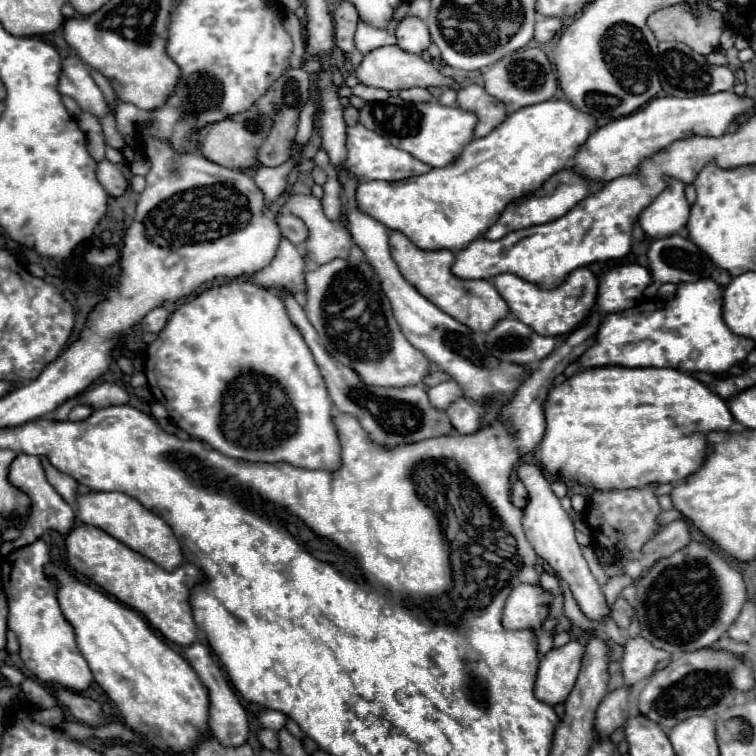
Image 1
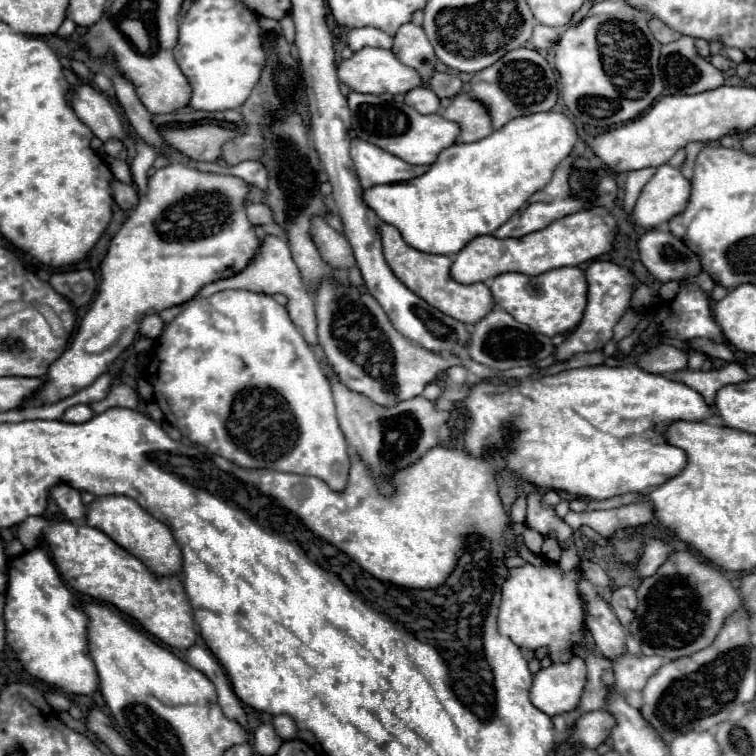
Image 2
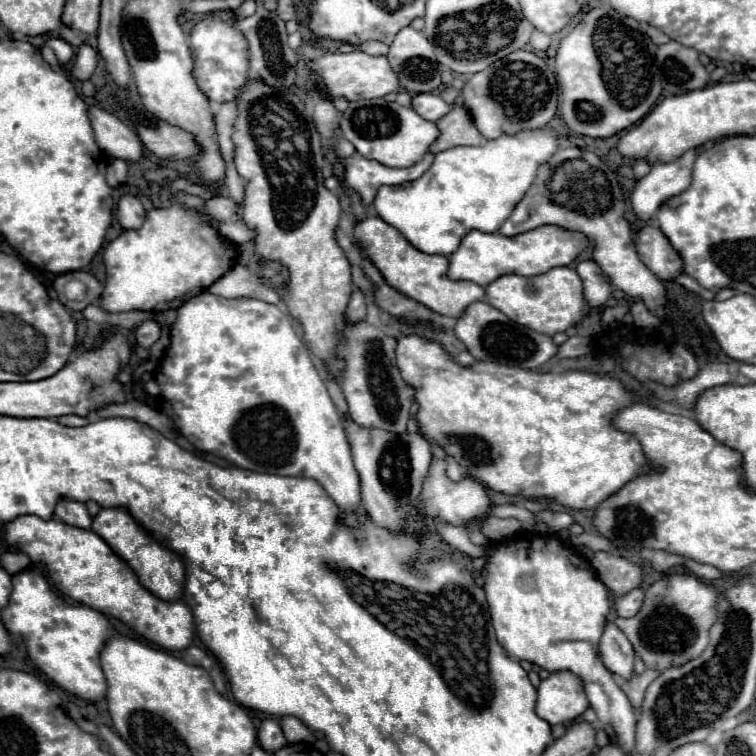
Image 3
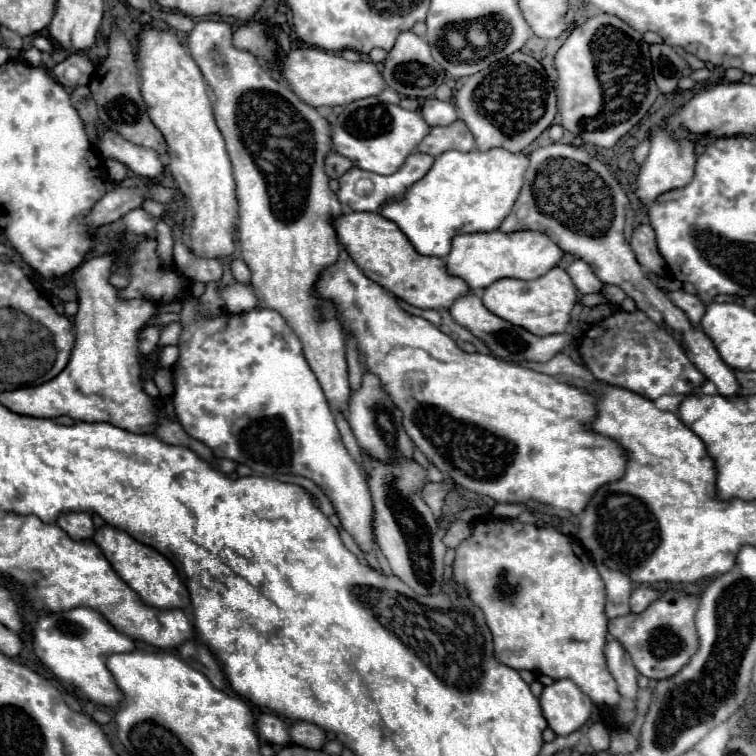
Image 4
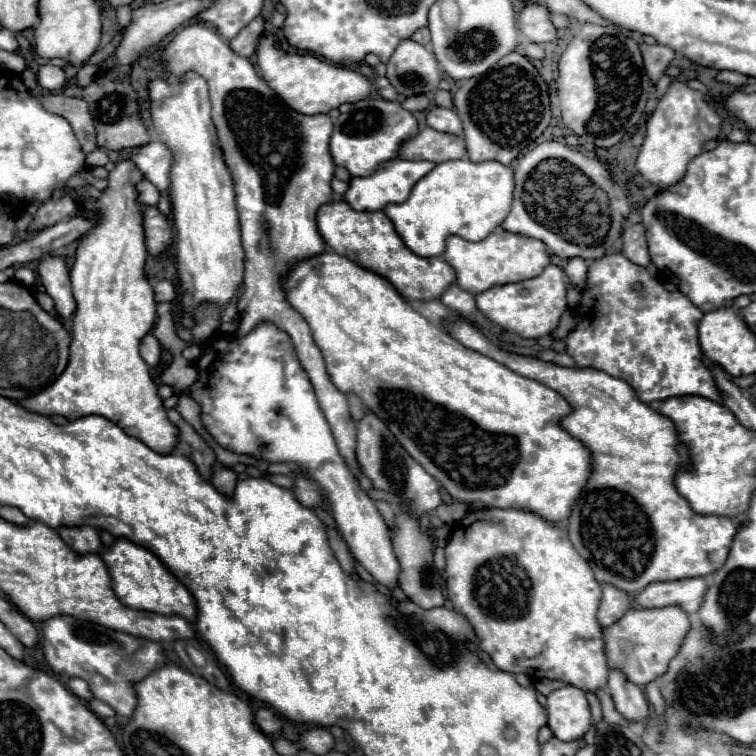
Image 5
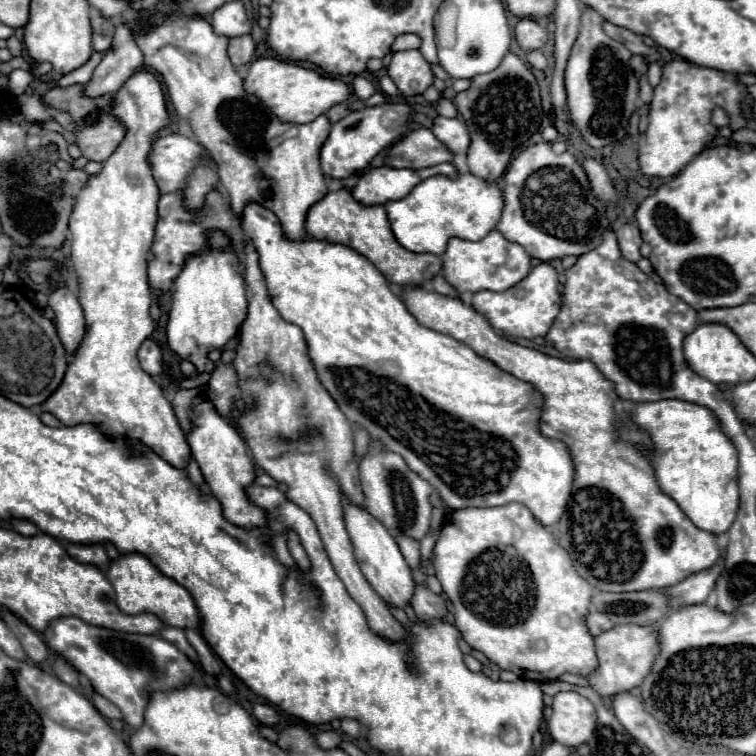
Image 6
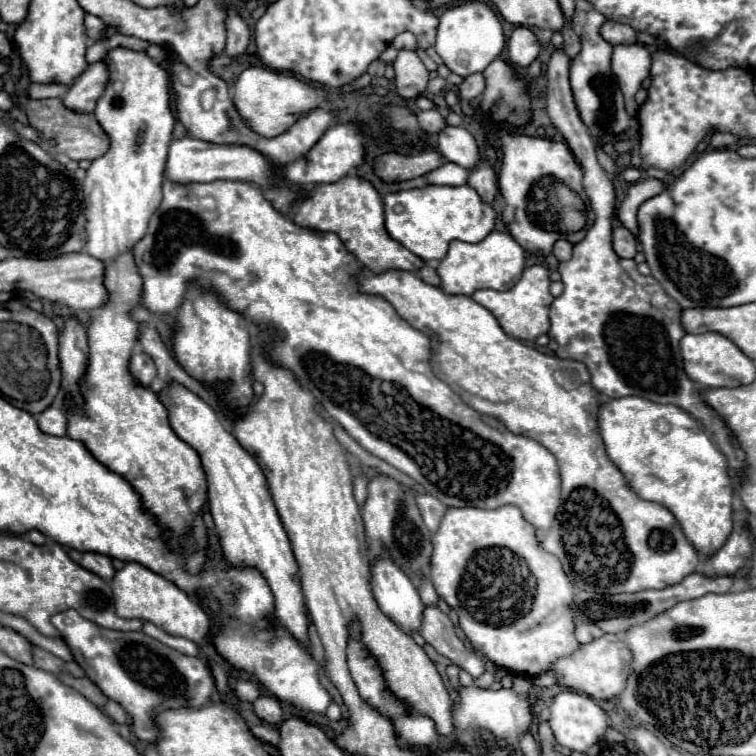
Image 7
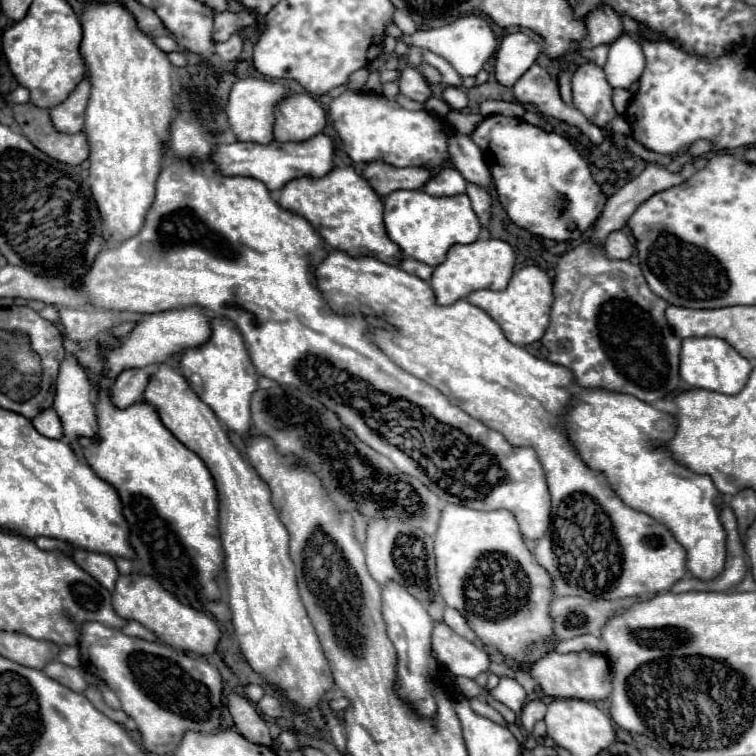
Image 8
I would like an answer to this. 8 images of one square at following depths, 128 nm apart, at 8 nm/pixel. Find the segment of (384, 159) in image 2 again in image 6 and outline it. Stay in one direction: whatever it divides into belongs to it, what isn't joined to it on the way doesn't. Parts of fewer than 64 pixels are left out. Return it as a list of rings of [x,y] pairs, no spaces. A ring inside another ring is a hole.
[[[450,162],[436,164],[430,168],[420,168],[420,170],[410,170],[410,168],[390,168],[390,166],[380,166],[380,168],[370,168],[366,170],[356,188],[352,190],[352,196],[356,202],[364,206],[376,206],[376,204],[386,204],[390,200],[402,200],[418,182],[434,176],[434,174],[456,174],[456,168]]]

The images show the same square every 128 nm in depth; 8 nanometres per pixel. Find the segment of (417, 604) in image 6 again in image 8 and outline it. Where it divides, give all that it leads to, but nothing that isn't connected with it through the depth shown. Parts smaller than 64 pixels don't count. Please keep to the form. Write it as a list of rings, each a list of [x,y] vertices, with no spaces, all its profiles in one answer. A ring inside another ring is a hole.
[[[434,622],[432,650],[436,654],[436,660],[454,676],[476,678],[478,674],[488,672],[488,654],[466,638],[458,636],[444,622]]]

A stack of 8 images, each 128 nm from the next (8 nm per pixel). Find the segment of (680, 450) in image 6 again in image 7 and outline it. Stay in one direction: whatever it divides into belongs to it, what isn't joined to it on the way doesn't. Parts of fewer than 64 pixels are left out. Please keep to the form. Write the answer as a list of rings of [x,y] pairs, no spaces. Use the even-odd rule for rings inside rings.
[[[624,396],[604,402],[600,406],[598,422],[600,422],[602,440],[606,444],[606,454],[622,470],[632,490],[640,498],[660,502],[668,510],[672,510],[672,514],[676,516],[676,520],[684,528],[684,534],[696,546],[696,550],[708,556],[714,554],[714,550],[718,550],[718,546],[722,546],[722,542],[732,532],[734,488],[732,488],[732,478],[728,474],[726,456],[706,434],[704,426],[696,418],[692,418],[686,410],[674,404],[656,404],[640,396]],[[658,420],[664,420],[668,424],[666,432],[658,430]]]

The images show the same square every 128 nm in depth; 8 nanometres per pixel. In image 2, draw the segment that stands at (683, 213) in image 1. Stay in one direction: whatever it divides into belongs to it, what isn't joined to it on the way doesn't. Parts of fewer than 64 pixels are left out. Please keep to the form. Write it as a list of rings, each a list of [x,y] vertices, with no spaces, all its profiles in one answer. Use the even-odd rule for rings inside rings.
[[[662,164],[658,172],[644,186],[636,206],[636,224],[650,230],[670,222],[686,210],[690,198],[690,182],[682,172],[670,164]]]

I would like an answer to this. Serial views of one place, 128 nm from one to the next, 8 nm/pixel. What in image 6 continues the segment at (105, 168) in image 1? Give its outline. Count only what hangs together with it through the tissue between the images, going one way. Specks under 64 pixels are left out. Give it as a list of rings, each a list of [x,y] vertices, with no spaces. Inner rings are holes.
[[[180,190],[160,198],[154,244],[148,256],[148,280],[152,288],[166,290],[174,284],[182,258],[206,246],[208,228],[226,230],[232,236],[236,250],[242,248],[246,240],[254,242],[274,306],[282,318],[304,330],[318,378],[338,402],[340,410],[350,422],[362,424],[370,438],[378,438],[388,450],[402,454],[410,470],[422,474],[422,478],[438,490],[448,508],[458,510],[468,506],[504,506],[518,502],[528,506],[534,518],[544,526],[552,526],[562,518],[572,496],[572,482],[576,476],[574,462],[564,442],[540,432],[544,398],[534,390],[534,386],[500,370],[492,360],[478,356],[470,346],[452,336],[418,324],[404,302],[392,292],[380,270],[356,250],[314,238],[302,242],[288,240],[282,234],[274,212],[258,204],[248,204],[242,220],[238,220],[230,212],[224,196],[216,190],[206,196],[206,208],[198,214],[186,210]]]

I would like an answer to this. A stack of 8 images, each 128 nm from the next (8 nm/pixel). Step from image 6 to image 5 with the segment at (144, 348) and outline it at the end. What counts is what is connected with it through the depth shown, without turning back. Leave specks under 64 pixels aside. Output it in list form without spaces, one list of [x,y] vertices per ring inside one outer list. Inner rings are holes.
[[[146,334],[142,338],[140,356],[146,360],[148,366],[156,366],[158,364],[158,360],[160,360],[160,344],[158,344],[158,340],[152,334]]]

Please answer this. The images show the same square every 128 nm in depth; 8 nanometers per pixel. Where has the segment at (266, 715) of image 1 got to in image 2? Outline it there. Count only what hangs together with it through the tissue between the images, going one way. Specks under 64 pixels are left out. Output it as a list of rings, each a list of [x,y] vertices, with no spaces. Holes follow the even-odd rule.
[[[274,716],[272,718],[272,726],[276,730],[276,734],[286,740],[286,738],[296,738],[296,726],[294,720],[290,716]]]

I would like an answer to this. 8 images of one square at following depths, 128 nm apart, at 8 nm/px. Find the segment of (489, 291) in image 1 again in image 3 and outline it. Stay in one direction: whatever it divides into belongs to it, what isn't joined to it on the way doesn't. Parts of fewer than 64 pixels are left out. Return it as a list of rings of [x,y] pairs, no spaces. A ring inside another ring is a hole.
[[[368,216],[362,222],[354,226],[354,242],[368,254],[368,258],[378,266],[382,276],[390,286],[406,294],[408,298],[428,306],[430,310],[450,316],[450,318],[460,318],[464,310],[472,304],[484,298],[484,288],[474,284],[474,282],[454,282],[446,276],[448,270],[448,258],[446,256],[430,256],[420,250],[416,250],[406,238],[390,224],[380,220],[378,216]]]

